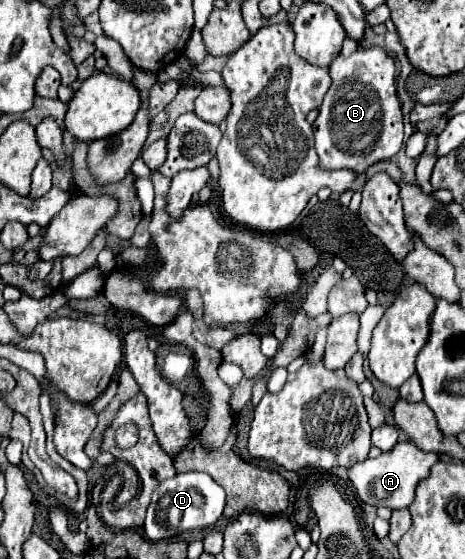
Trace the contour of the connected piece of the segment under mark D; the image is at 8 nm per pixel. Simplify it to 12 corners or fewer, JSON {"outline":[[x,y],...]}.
{"outline":[[177,473],[145,519],[153,541],[215,525],[225,491],[207,473]]}

